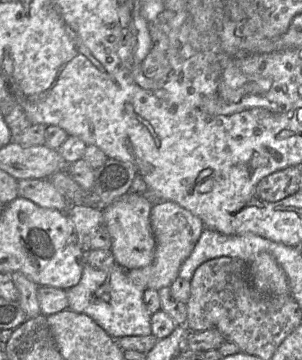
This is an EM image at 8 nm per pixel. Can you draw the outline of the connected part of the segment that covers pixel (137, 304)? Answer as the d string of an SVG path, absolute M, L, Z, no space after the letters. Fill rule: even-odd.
M114 263L110 268L99 270L84 264L83 272L78 284L66 290L68 299L68 309L88 315L92 318L108 335L114 339L125 336L147 336L151 332L151 314L147 311L143 302L144 289L133 284L126 273L126 270Z

